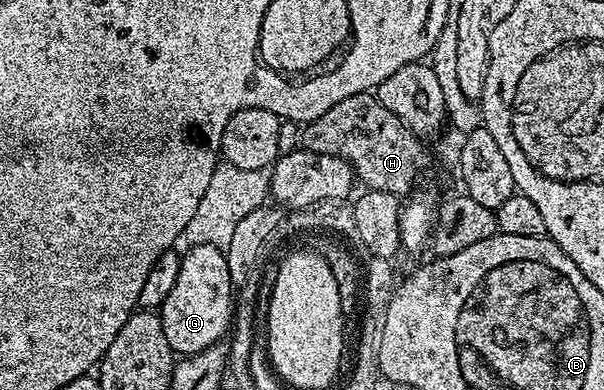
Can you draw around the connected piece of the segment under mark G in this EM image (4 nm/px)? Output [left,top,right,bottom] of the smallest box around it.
[160,244,235,356]

